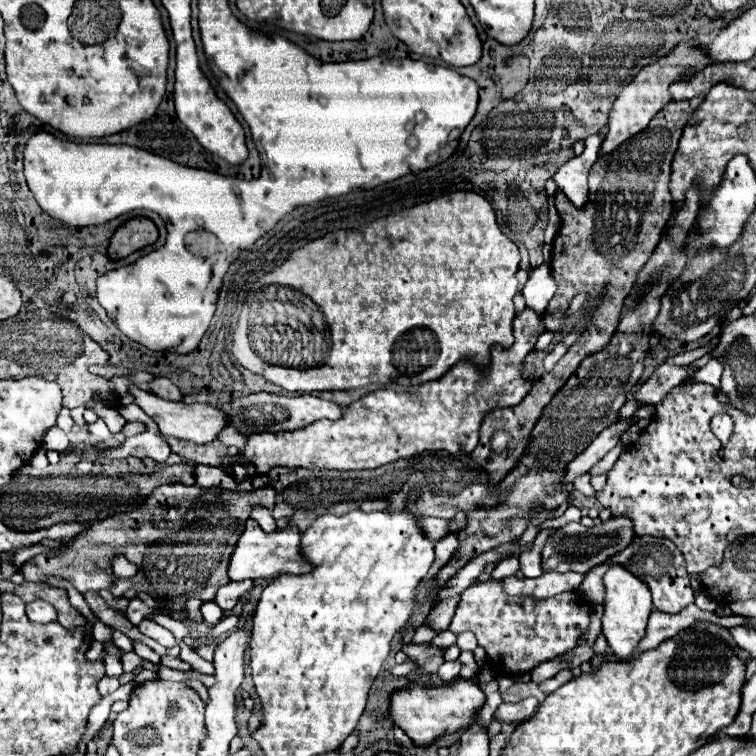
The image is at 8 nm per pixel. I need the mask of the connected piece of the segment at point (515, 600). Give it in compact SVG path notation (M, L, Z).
M487 580L481 584L469 586L461 594L461 602L455 610L449 630L453 630L455 634L471 630L477 636L479 646L485 648L487 658L493 662L497 672L519 674L519 672L531 672L543 660L551 660L551 658L575 648L575 642L587 630L587 626L589 626L589 602L579 592L561 592L547 600L535 600L535 598L527 598L527 596L505 596L501 582Z

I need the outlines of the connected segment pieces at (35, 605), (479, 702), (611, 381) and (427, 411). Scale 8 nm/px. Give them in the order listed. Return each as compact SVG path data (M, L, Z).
M35 600L27 604L27 616L33 622L53 622L57 620L57 612L51 604L47 604L45 600Z
M457 680L451 686L419 688L411 686L391 696L391 720L413 740L417 746L431 746L437 738L465 730L475 722L477 712L485 704L485 694L475 680Z
M691 188L687 192L683 208L673 216L673 222L667 228L663 240L659 242L655 254L639 272L637 284L645 284L645 280L649 280L649 276L653 276L653 272L661 272L661 280L657 280L653 292L649 292L649 296L645 296L645 300L641 300L641 304L637 304L637 308L633 308L633 312L623 314L619 328L613 334L611 342L603 350L585 358L579 364L577 372L565 382L565 386L545 406L541 418L537 420L537 424L531 430L531 440L523 452L521 462L517 462L517 466L499 482L499 486L495 490L495 492L507 490L509 496L493 508L487 508L487 510L477 508L469 514L469 518L467 518L469 528L465 528L457 534L459 546L457 546L455 554L451 556L451 560L435 576L433 588L445 588L447 582L457 574L457 570L463 568L477 554L495 550L501 544L517 540L523 534L525 526L507 524L509 520L531 516L531 508L541 504L543 500L545 500L545 506L549 506L549 508L555 506L557 502L567 500L569 492L563 492L563 494L557 492L557 484L561 484L561 476L565 476L565 468L567 468L569 460L579 456L579 452L585 450L585 444L589 444L589 440L593 440L593 436L597 436L597 432L601 432L601 428L607 428L609 424L613 424L613 420L619 418L619 410L625 404L627 394L637 384L637 380L643 372L643 360L647 356L645 346L649 340L647 328L651 328L653 320L657 318L659 298L669 288L671 280L677 278L683 262L687 260L687 252L681 252L681 248L685 248L685 236L689 236L689 228L693 228L693 220L697 220L697 212L699 212L699 190Z
M525 308L523 314L519 314L513 322L513 334L515 334L513 346L507 350L493 346L491 364L489 364L487 372L481 374L477 366L463 360L461 364L455 364L443 378L421 384L419 388L417 386L405 388L399 384L391 384L385 390L371 392L371 394L363 396L361 400L353 402L351 406L347 406L343 410L343 416L335 422L319 420L307 428L291 430L291 432L287 432L287 430L255 432L247 438L245 446L239 450L239 458L235 458L235 460L223 458L221 466L225 468L225 472L229 476L233 476L231 466L235 462L245 464L245 460L247 460L247 464L255 466L255 472L259 476L263 476L269 472L269 468L275 468L275 466L283 466L283 468L289 468L293 472L297 468L309 468L309 470L363 470L363 468L371 468L373 470L373 468L379 468L379 466L389 464L393 460L421 454L425 450L431 450L431 452L445 450L449 454L457 454L457 452L469 454L469 452L473 452L473 448L479 442L479 426L481 426L485 414L491 412L493 408L517 406L523 400L523 396L529 392L531 380L521 374L521 364L523 364L523 358L535 348L537 336L541 332L545 332L545 324L541 322L541 316L533 314L529 308Z

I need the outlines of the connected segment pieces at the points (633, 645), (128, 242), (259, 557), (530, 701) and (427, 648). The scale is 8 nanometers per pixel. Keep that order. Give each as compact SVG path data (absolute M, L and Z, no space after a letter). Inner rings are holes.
M615 564L615 568L607 568L605 576L605 600L603 600L603 634L615 652L619 660L631 658L631 654L637 650L637 644L645 636L645 626L649 620L649 614L653 610L651 604L651 592L649 586L643 580L637 580L627 568L621 568L621 564Z
M131 218L125 224L121 224L109 244L109 258L121 260L139 248L153 244L157 240L157 226L149 218Z
M247 520L247 528L239 538L237 548L233 550L229 564L231 580L273 580L273 576L281 574L309 574L313 566L301 556L301 532L295 524L289 524L283 530L265 534L255 520Z
M534 697L521 700L521 702L510 703L510 706L504 703L501 705L501 711L494 717L503 724L519 724L523 720L529 720L529 716L533 716L537 706L539 706L539 702Z
M407 644L401 650L429 674L435 674L437 668L443 664L443 648L437 648L433 644Z

